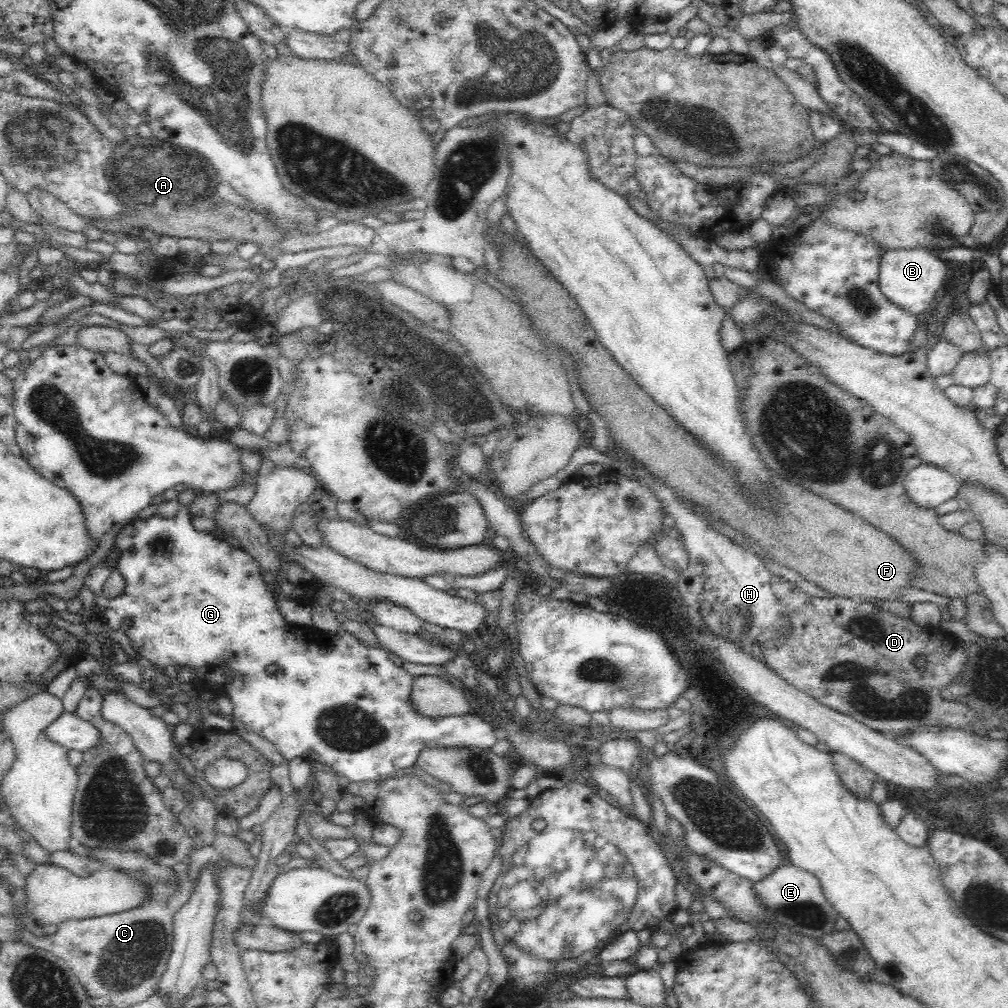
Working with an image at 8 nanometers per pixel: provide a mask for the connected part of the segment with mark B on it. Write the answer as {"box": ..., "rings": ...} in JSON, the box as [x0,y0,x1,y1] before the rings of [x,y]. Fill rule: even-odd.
{"box":[878,249,949,318],"rings":[[[928,249],[887,250],[880,260],[878,287],[890,303],[924,318],[949,277],[949,265]]]}

